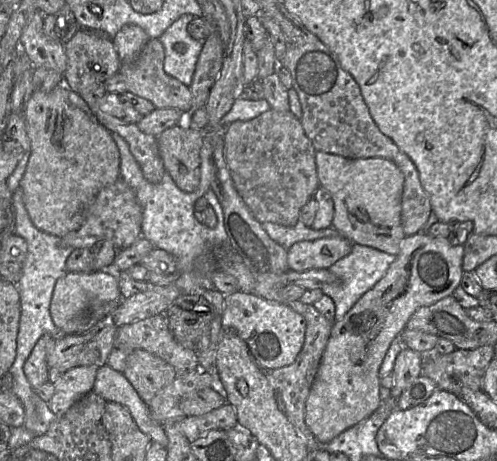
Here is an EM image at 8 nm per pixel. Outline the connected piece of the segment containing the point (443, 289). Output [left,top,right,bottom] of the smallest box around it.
[305,232,464,443]

